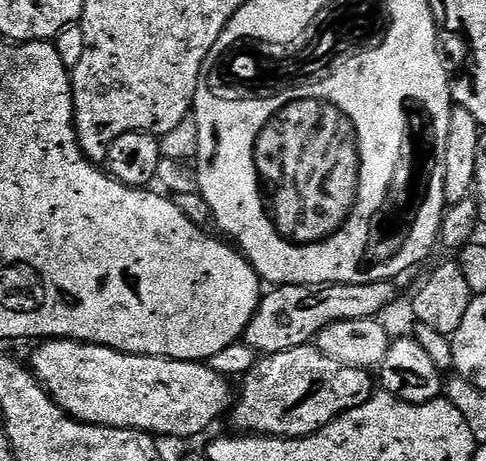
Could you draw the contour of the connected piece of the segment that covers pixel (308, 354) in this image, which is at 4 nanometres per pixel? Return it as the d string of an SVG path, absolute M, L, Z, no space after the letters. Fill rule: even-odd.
M312 343L261 356L256 366L244 374L242 384L230 418L241 434L262 437L314 435L346 411L362 407L378 389L369 370L346 367L346 363L329 359Z

